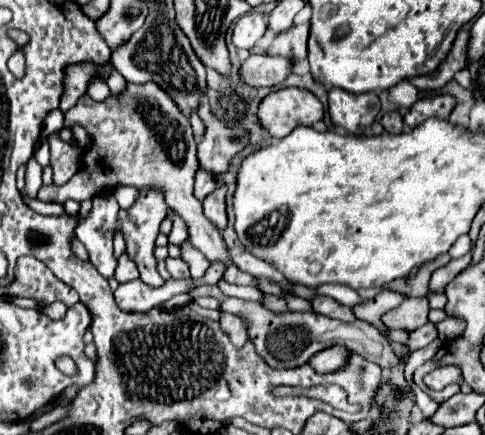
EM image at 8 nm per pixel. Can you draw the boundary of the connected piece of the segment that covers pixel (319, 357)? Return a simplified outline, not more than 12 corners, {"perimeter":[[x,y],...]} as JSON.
{"perimeter":[[334,345],[316,353],[310,363],[320,373],[340,369],[348,349]]}

